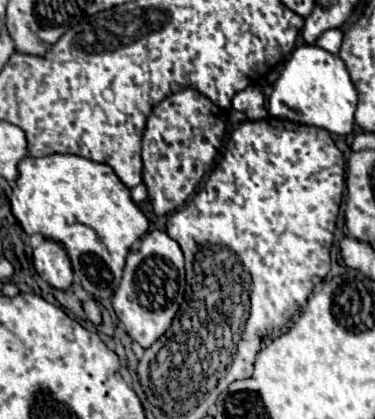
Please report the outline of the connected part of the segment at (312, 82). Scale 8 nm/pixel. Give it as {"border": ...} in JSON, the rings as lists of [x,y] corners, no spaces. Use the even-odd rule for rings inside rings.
{"border":[[[299,46],[285,62],[273,94],[269,98],[269,114],[293,122],[319,126],[331,134],[349,134],[353,130],[353,114],[357,106],[357,90],[349,78],[343,60],[319,46]]]}

